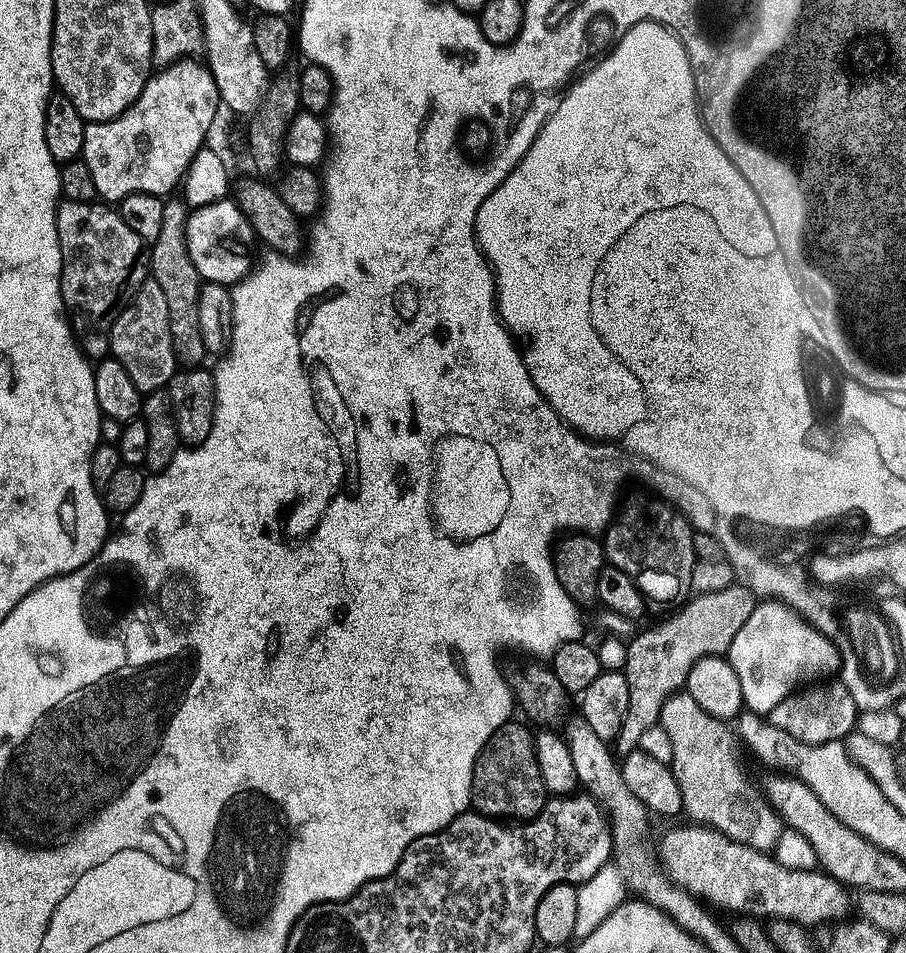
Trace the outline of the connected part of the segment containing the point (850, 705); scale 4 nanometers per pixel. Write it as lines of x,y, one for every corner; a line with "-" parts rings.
820,682
793,692
786,702
774,706
770,723
803,744
834,744
857,731
857,719
858,709
846,686
841,682

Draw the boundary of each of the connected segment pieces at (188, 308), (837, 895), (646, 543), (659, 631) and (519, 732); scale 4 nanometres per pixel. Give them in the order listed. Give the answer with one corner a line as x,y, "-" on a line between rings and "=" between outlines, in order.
180,198
169,199
164,209
166,214
162,221
162,234
150,248
150,276
162,286
162,291
166,294
170,316
170,338
173,339
177,365
184,370
200,370
205,367
204,359
209,359
210,353
202,340
202,329
199,326
202,281
194,266
194,258
190,258
186,238
190,209
=
685,825
665,834
658,858
665,876
707,907
742,918
792,921
809,930
843,921
850,914
849,891
827,873
784,868
769,853
742,846
720,831
=
653,499
632,500
625,508
623,505
618,519
603,537
604,555
611,567
622,570
636,583
645,601
672,604
675,600
683,601
684,591
687,593
692,587
697,562
696,532
677,507
663,499
=
733,586
730,590
722,590
722,594
706,594
690,600
683,605
685,608
681,612
674,613
669,620
662,621
657,628
642,633
640,637
637,635
628,644
626,675
630,704
618,739
621,757
637,751
646,730
659,725
662,706
666,706
669,698
687,685
690,670
694,670
698,662
708,656
727,657
734,638
738,638
738,630
746,626
758,603
756,595
743,586
=
509,722
492,735
480,751
474,766
472,808
491,820
527,822
539,816
546,803
546,789
542,770
536,757
533,733

